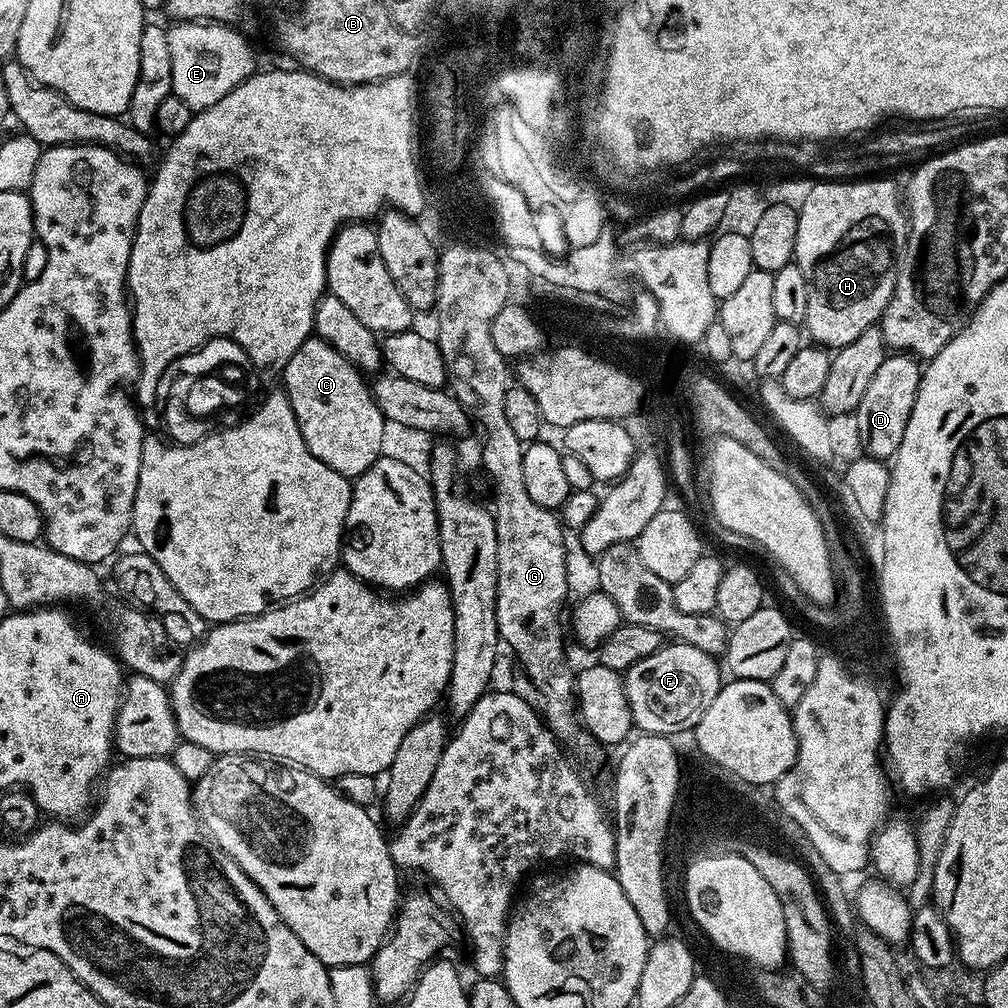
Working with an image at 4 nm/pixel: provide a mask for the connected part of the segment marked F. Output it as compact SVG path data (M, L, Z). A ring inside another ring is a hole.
M683 642L668 643L654 654L642 658L642 662L634 662L623 677L633 725L641 733L672 738L675 732L695 729L710 702L714 702L722 687L722 679L717 657L698 650L698 646Z

